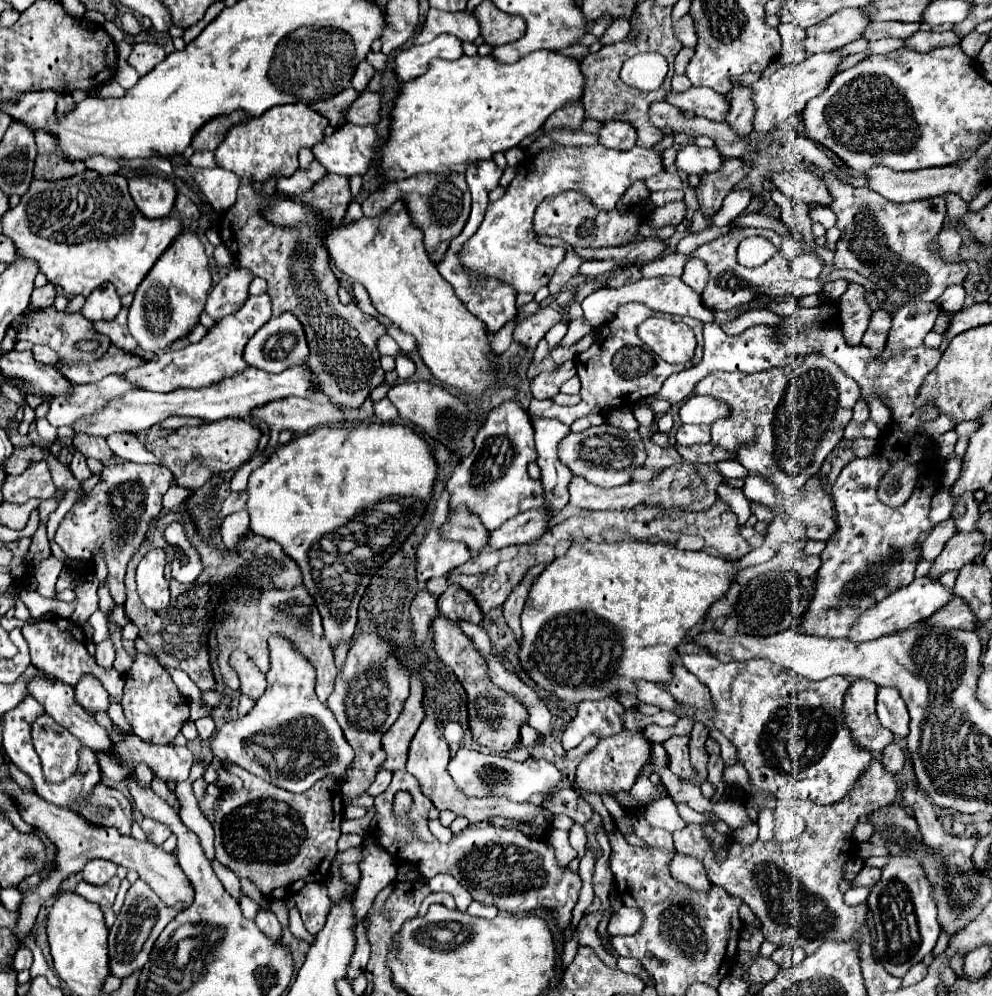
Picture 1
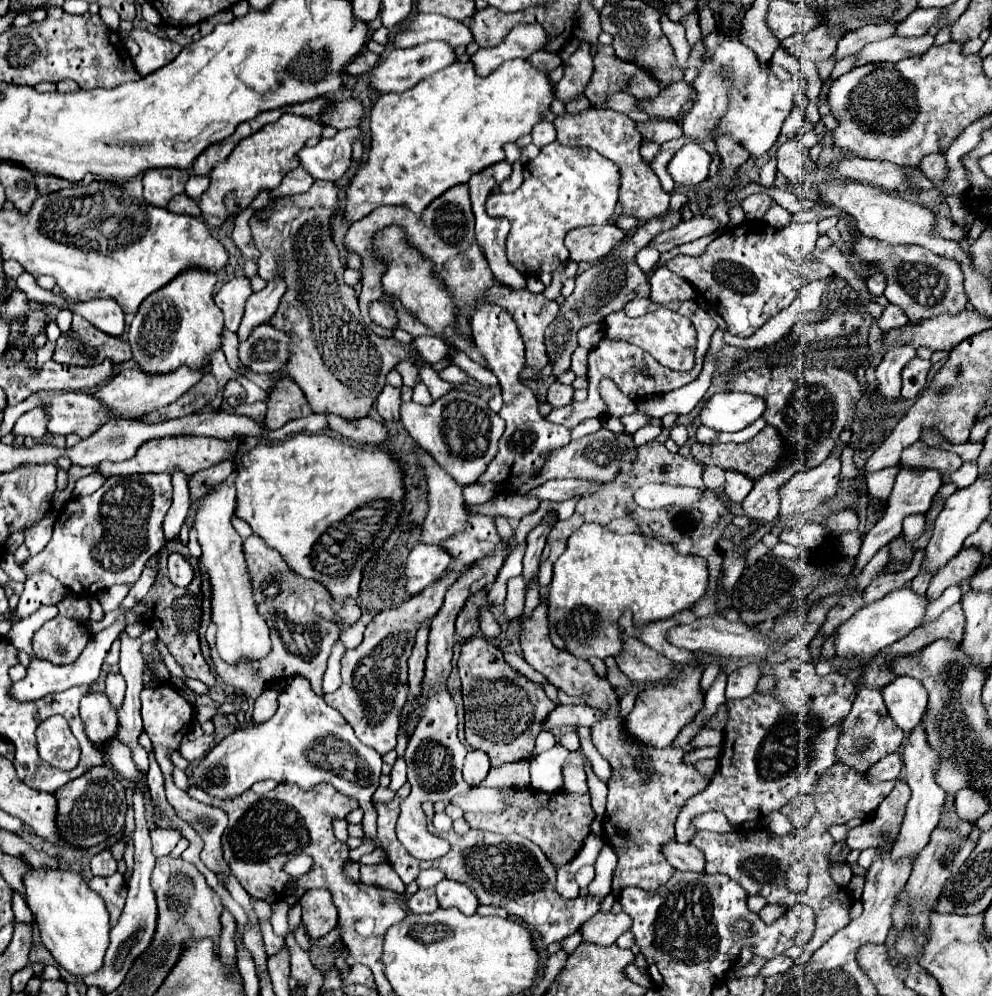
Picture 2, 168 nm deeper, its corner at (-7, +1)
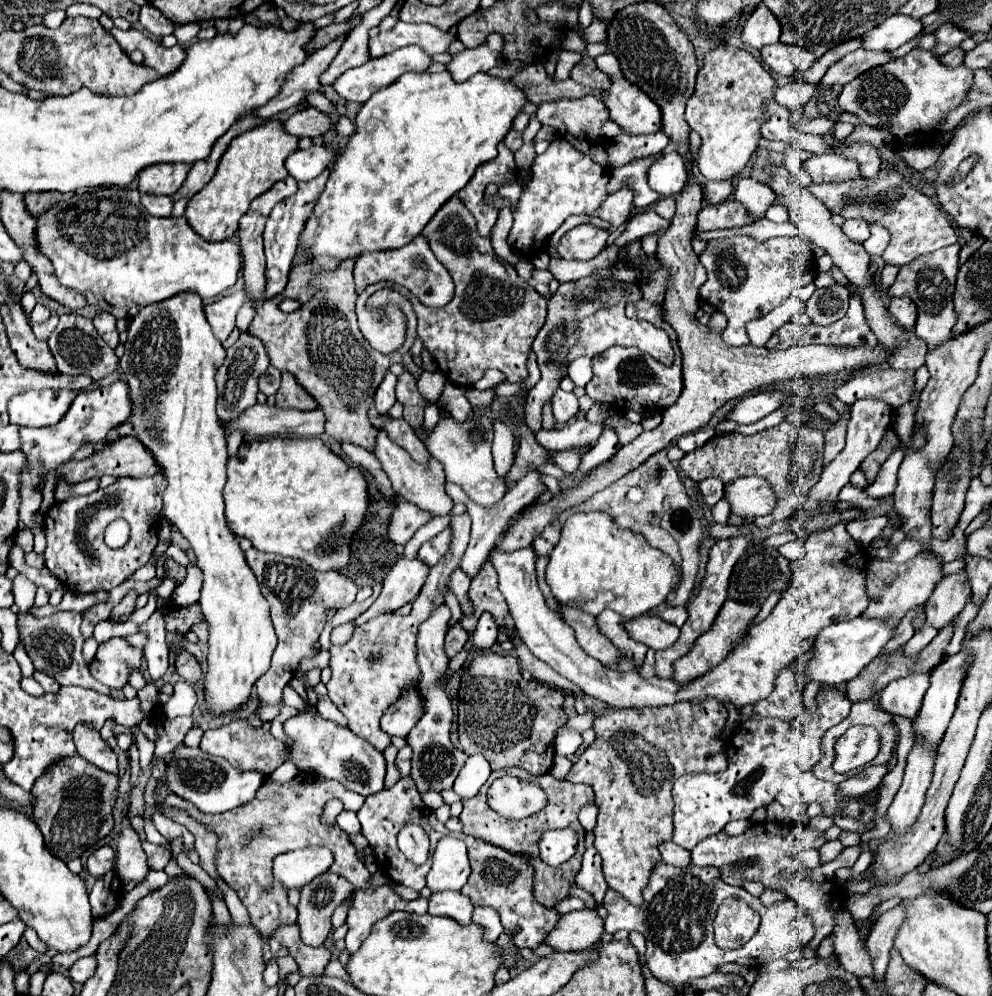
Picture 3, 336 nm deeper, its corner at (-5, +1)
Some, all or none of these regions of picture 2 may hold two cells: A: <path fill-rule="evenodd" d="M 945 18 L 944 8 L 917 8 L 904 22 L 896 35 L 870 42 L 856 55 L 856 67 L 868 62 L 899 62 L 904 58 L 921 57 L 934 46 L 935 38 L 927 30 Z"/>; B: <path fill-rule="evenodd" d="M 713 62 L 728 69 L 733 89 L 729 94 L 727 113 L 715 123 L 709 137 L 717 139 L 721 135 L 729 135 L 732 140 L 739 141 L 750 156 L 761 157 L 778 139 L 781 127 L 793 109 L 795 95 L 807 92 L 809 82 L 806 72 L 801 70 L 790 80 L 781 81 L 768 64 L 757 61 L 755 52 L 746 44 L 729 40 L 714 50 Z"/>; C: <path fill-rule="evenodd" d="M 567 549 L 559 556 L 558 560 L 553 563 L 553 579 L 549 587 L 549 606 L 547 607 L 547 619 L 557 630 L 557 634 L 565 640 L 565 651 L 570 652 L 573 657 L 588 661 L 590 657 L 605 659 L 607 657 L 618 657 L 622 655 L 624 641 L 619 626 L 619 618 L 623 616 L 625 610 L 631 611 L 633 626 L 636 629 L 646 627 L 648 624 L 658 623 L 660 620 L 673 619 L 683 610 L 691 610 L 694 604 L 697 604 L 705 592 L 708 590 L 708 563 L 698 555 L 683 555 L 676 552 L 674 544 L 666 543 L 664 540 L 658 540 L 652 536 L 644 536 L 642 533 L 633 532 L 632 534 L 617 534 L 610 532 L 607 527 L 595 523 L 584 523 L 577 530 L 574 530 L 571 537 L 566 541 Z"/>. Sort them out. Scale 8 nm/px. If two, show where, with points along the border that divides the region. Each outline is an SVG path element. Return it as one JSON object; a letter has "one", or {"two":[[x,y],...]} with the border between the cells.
{"A":{"two":[[926,33],[917,36],[895,35]]},"B":"one","C":"one"}

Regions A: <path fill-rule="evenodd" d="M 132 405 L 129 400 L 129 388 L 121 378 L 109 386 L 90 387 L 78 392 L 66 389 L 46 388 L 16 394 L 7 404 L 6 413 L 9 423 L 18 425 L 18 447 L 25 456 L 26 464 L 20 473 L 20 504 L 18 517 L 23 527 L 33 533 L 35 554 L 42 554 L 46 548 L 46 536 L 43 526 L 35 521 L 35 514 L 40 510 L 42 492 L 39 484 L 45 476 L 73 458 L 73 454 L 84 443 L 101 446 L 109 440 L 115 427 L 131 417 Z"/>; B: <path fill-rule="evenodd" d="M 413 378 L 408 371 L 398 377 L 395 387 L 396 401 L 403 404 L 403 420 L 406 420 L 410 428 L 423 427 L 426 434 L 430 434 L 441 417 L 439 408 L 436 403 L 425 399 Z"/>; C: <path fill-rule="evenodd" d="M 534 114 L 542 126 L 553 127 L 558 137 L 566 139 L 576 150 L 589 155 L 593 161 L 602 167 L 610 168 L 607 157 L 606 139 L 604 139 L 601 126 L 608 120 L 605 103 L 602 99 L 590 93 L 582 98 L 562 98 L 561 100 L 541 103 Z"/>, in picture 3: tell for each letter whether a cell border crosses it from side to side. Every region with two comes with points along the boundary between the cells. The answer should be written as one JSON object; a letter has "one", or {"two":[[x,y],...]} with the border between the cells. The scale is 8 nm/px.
{"A":{"two":[[77,392],[65,413],[55,423],[41,427],[18,427]]},"B":{"two":[[430,403],[423,410],[422,426]]},"C":"one"}

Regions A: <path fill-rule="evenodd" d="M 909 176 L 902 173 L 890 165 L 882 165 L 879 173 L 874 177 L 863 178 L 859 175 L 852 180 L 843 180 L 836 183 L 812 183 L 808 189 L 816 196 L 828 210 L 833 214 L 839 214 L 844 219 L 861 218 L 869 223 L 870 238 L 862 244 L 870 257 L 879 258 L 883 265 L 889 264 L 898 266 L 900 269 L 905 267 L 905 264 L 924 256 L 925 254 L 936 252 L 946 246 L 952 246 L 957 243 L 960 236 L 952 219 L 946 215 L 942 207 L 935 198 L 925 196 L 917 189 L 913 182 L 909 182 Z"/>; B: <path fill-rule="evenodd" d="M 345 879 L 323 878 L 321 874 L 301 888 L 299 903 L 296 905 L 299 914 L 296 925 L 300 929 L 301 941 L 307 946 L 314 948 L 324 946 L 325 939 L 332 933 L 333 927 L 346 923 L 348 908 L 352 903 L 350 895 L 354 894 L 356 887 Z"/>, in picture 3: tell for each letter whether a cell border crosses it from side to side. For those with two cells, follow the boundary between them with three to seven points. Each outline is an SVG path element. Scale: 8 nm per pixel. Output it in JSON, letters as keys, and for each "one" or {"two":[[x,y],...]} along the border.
{"A":{"two":[[869,223],[873,222],[881,225],[889,235],[888,244],[880,258]]},"B":{"two":[[349,897],[331,914],[330,923],[333,926]]}}

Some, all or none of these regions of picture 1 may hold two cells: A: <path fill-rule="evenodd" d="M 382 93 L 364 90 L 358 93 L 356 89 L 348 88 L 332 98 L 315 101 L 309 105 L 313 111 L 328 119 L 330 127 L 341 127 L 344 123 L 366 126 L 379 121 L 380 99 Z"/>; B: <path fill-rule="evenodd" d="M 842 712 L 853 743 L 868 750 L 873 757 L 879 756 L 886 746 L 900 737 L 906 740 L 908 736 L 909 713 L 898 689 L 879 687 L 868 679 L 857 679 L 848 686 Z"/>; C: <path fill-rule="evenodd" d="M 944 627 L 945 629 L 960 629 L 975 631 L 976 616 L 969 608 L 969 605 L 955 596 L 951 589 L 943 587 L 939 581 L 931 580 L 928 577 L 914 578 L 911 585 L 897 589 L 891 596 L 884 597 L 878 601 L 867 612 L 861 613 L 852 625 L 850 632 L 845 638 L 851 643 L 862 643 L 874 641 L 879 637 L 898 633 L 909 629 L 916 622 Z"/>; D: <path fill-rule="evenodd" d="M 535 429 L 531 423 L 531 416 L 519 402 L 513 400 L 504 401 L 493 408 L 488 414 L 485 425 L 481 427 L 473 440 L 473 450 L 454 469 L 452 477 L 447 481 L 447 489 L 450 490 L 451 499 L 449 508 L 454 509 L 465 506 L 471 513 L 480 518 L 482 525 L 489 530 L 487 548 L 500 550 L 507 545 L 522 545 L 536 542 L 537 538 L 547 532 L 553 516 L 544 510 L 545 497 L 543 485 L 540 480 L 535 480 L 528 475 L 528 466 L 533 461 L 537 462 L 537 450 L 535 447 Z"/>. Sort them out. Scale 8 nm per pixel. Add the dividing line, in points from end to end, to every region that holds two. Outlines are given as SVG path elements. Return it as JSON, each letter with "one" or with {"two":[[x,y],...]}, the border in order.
{"A":{"two":[[360,93],[342,112],[347,122]]},"B":{"two":[[879,687],[876,691],[875,704],[877,719],[897,739]]},"C":{"two":[[954,595],[946,604],[938,608],[924,621]]},"D":{"two":[[542,508],[530,508],[518,512],[498,527],[489,531]]}}

